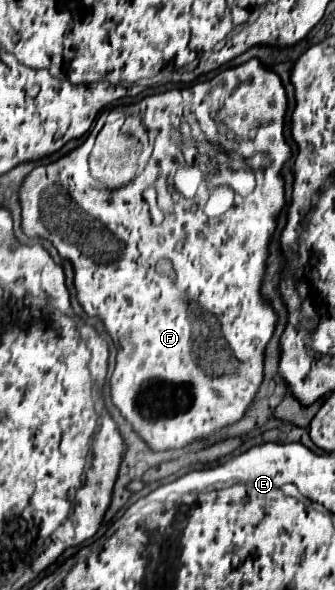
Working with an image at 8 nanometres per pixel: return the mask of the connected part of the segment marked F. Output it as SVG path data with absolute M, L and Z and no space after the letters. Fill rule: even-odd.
M252 60L225 69L210 81L196 82L190 85L189 89L172 89L160 93L166 96L170 94L172 108L160 108L158 114L154 114L156 110L152 108L152 100L158 100L158 94L147 96L140 102L140 116L146 116L148 112L148 116L158 116L158 122L172 124L172 128L168 130L168 138L174 146L174 161L184 157L182 149L171 139L171 130L179 127L181 120L191 113L196 114L196 121L206 139L220 147L223 146L226 152L234 152L242 157L254 156L256 152L266 154L262 164L254 170L254 192L246 196L244 202L236 202L230 212L218 218L218 222L206 218L206 214L202 212L200 216L186 210L180 212L180 206L172 200L170 192L166 190L166 185L173 184L173 175L177 170L173 162L170 166L172 170L168 170L168 174L154 174L160 178L150 180L146 174L140 174L128 186L122 186L118 190L102 186L102 182L92 178L88 170L88 156L94 146L94 134L90 134L82 146L62 156L60 160L48 166L34 168L20 188L24 232L28 236L40 236L44 240L50 240L60 252L60 256L72 262L76 272L74 282L78 290L78 300L84 312L88 316L98 316L104 322L108 334L112 336L118 348L116 368L110 378L112 402L142 436L142 440L146 440L146 444L150 444L150 448L154 448L156 452L182 448L192 440L206 438L210 436L210 432L234 424L234 420L242 418L242 412L246 412L250 400L254 398L254 392L262 384L262 352L268 340L272 338L276 314L270 308L270 304L260 302L260 282L264 276L264 262L268 258L268 242L276 228L276 214L284 206L284 200L276 200L276 184L284 190L280 170L282 164L290 158L290 146L284 140L284 86L278 74L266 70L264 66L260 70L256 64L258 62ZM215 95L224 95L222 104L216 101ZM220 122L226 126L226 130L230 130L236 136L238 142L225 138L227 136L222 134L224 131L221 131ZM250 130L262 130L262 138L248 138ZM148 186L160 190L158 206L164 212L170 212L170 216L174 216L174 222L180 224L176 226L178 230L174 238L170 238L170 228L166 228L166 220L162 220L162 224L152 224L148 206L142 198L142 192ZM162 264L170 264L172 270L162 268Z

